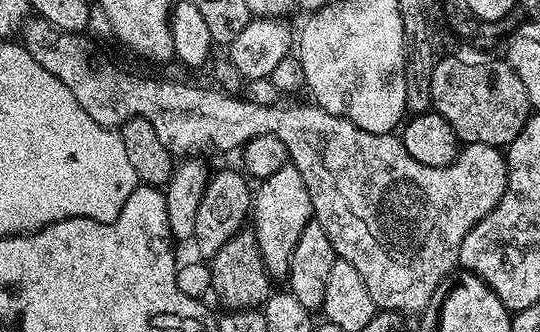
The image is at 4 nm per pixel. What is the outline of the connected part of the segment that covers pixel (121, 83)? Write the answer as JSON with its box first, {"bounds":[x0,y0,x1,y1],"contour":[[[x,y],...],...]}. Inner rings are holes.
{"bounds":[19,17,509,313],"contour":[[[40,17],[26,19],[24,27],[19,32],[20,42],[27,49],[27,53],[31,53],[31,57],[35,57],[35,61],[39,61],[39,65],[43,65],[43,69],[47,69],[47,73],[59,77],[59,81],[63,81],[63,85],[67,85],[67,89],[71,89],[75,101],[79,101],[79,105],[83,105],[85,112],[93,120],[99,121],[99,125],[119,129],[123,124],[132,119],[146,119],[147,121],[151,121],[151,126],[154,127],[155,134],[159,136],[159,141],[163,141],[163,145],[167,145],[167,149],[175,157],[197,157],[205,153],[201,152],[205,150],[235,150],[234,152],[236,152],[238,149],[244,148],[245,144],[255,137],[263,137],[264,135],[279,137],[279,141],[283,141],[283,145],[287,145],[287,153],[291,162],[297,166],[299,173],[303,173],[303,181],[307,185],[307,193],[311,193],[311,205],[313,206],[313,214],[316,222],[321,223],[327,233],[327,237],[331,237],[333,248],[337,250],[337,258],[351,261],[351,265],[355,265],[355,269],[359,269],[363,281],[367,281],[367,289],[371,293],[371,301],[375,301],[377,308],[382,311],[400,311],[402,313],[408,313],[408,311],[420,313],[424,311],[426,305],[438,294],[444,279],[453,274],[455,268],[458,266],[457,258],[459,257],[459,249],[463,245],[463,237],[467,237],[467,233],[471,233],[471,229],[475,229],[475,225],[479,225],[479,221],[483,221],[483,217],[487,217],[487,213],[491,213],[491,209],[495,209],[495,205],[499,205],[499,201],[507,189],[509,167],[505,163],[505,157],[500,147],[466,143],[458,150],[457,160],[451,165],[447,165],[446,167],[419,165],[419,161],[415,161],[415,157],[411,157],[411,153],[407,153],[407,149],[401,144],[401,140],[396,134],[367,133],[367,129],[359,129],[359,125],[355,125],[338,115],[327,113],[322,107],[316,106],[309,101],[306,101],[306,103],[293,103],[297,101],[289,101],[286,102],[289,103],[286,107],[280,102],[275,105],[255,105],[250,99],[244,97],[236,99],[235,96],[229,95],[233,93],[226,93],[221,89],[208,91],[205,87],[192,87],[189,83],[168,83],[165,79],[140,79],[139,76],[132,75],[131,72],[124,71],[123,68],[116,67],[113,63],[93,63],[93,55],[89,52],[89,43],[84,39],[85,37],[81,33],[60,31],[58,27],[52,27],[46,19]]]}

